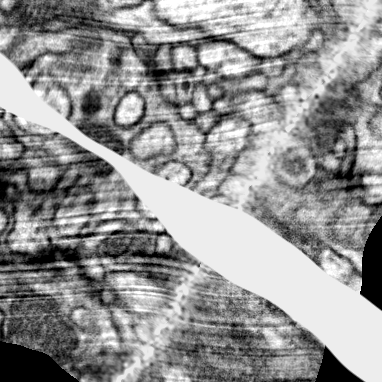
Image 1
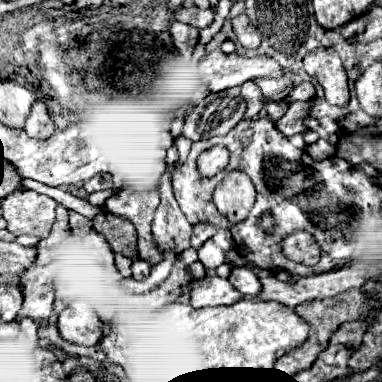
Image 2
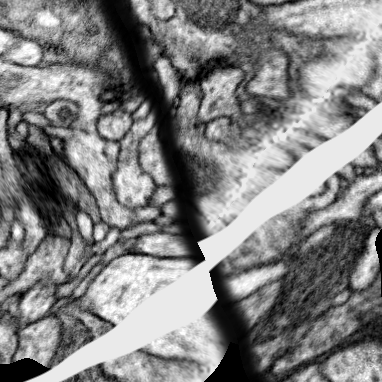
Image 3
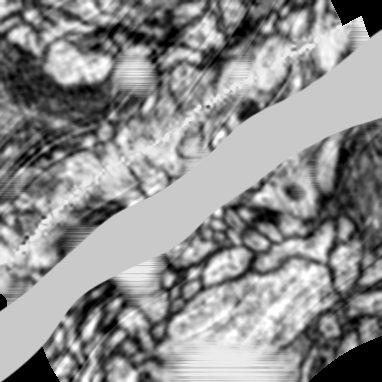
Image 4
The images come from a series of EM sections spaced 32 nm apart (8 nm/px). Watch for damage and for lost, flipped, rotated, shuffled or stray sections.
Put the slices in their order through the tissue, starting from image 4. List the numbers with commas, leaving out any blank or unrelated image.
4, 1, 3, 2

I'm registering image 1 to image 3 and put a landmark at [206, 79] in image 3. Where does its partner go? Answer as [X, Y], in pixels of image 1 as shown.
[42, 245]

